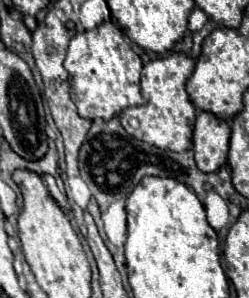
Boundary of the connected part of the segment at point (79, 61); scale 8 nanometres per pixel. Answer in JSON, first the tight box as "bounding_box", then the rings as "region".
{"bounding_box":[64,22,146,120],"region":[[[104,22],[94,30],[76,34],[70,40],[64,68],[72,78],[74,104],[78,108],[78,114],[84,118],[110,120],[122,110],[146,102],[140,90],[142,60],[132,50],[130,40],[112,22]]]}

